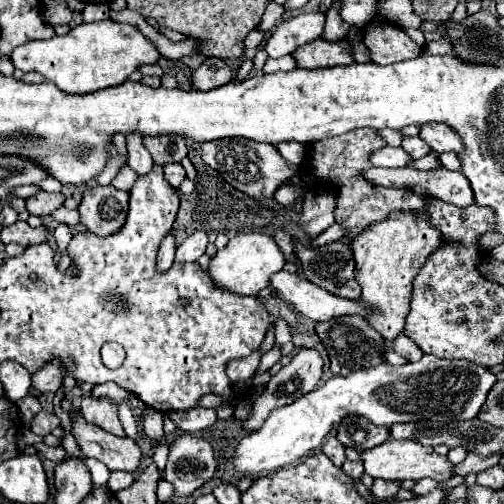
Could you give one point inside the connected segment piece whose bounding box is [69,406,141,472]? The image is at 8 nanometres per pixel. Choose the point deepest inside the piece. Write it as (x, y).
(118, 453)

